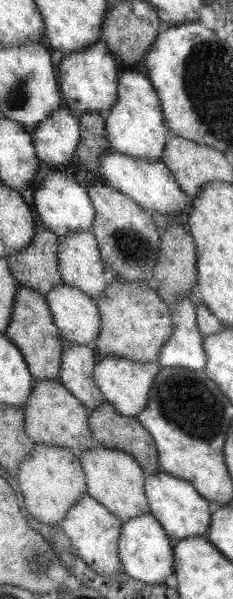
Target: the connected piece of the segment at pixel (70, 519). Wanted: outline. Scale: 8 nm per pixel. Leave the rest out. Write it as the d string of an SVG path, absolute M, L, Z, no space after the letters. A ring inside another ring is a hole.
M84 493L76 499L76 503L70 507L68 513L64 513L62 521L59 522L61 531L70 539L76 554L94 569L94 573L99 576L109 578L117 574L120 569L119 558L119 538L120 538L120 519L113 515L111 511L96 502L96 499Z

